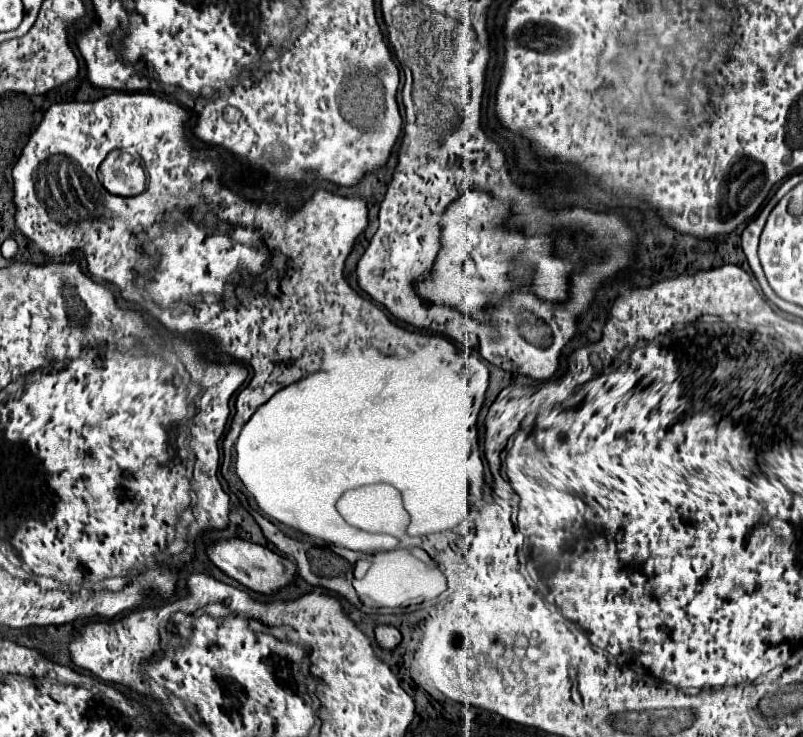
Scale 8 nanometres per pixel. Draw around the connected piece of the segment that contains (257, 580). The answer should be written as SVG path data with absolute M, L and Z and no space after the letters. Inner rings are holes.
M229 538L229 540L217 540L211 542L205 550L207 558L227 576L231 576L233 580L241 582L243 586L261 592L261 594L271 594L275 590L279 590L281 586L289 584L293 580L295 574L295 564L289 562L287 558L271 552L269 548L263 548L259 544L241 540L241 538Z

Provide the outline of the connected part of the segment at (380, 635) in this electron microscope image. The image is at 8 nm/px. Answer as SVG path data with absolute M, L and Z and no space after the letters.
M379 624L375 628L375 638L379 642L379 646L383 648L395 648L399 642L401 642L401 632L395 628L395 626L389 626L389 624Z

